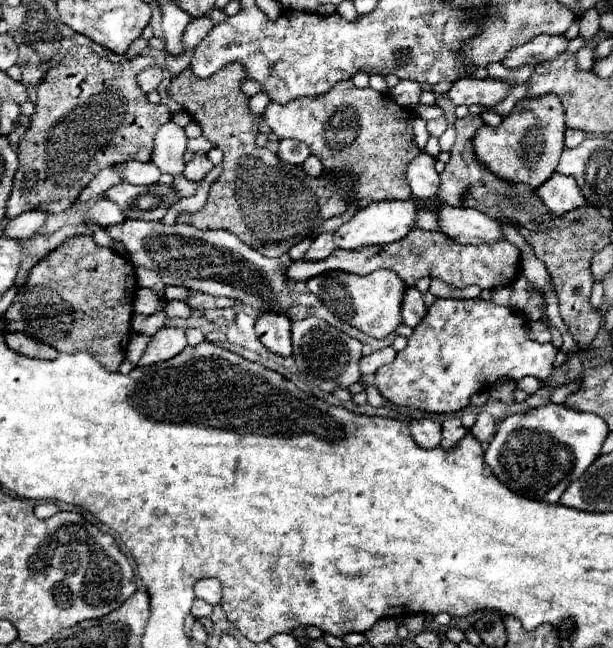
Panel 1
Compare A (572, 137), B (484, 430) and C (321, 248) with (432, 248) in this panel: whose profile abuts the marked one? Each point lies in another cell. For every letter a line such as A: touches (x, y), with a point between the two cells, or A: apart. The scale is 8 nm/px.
A: apart
B: apart
C: touches (319, 260)

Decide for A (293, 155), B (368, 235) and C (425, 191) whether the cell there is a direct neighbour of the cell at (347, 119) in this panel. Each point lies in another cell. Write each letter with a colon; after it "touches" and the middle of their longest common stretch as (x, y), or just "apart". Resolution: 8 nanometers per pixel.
A: touches (298, 140)
B: touches (385, 200)
C: touches (406, 176)

